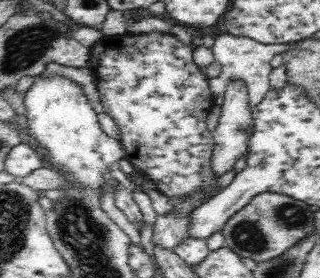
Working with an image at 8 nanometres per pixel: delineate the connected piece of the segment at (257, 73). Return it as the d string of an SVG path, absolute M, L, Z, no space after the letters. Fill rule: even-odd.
M229 33L218 35L211 49L213 50L215 61L218 61L221 65L221 74L218 77L208 79L209 88L215 98L214 103L221 106L226 87L230 85L230 81L238 81L239 79L246 86L250 107L253 108L258 105L271 87L269 75L273 70L271 61L274 55L278 55L278 53L285 52L286 50L290 51L294 45L295 43L266 45L265 43L254 41L254 39L250 39L249 37L240 36L236 38L235 35L230 35Z

